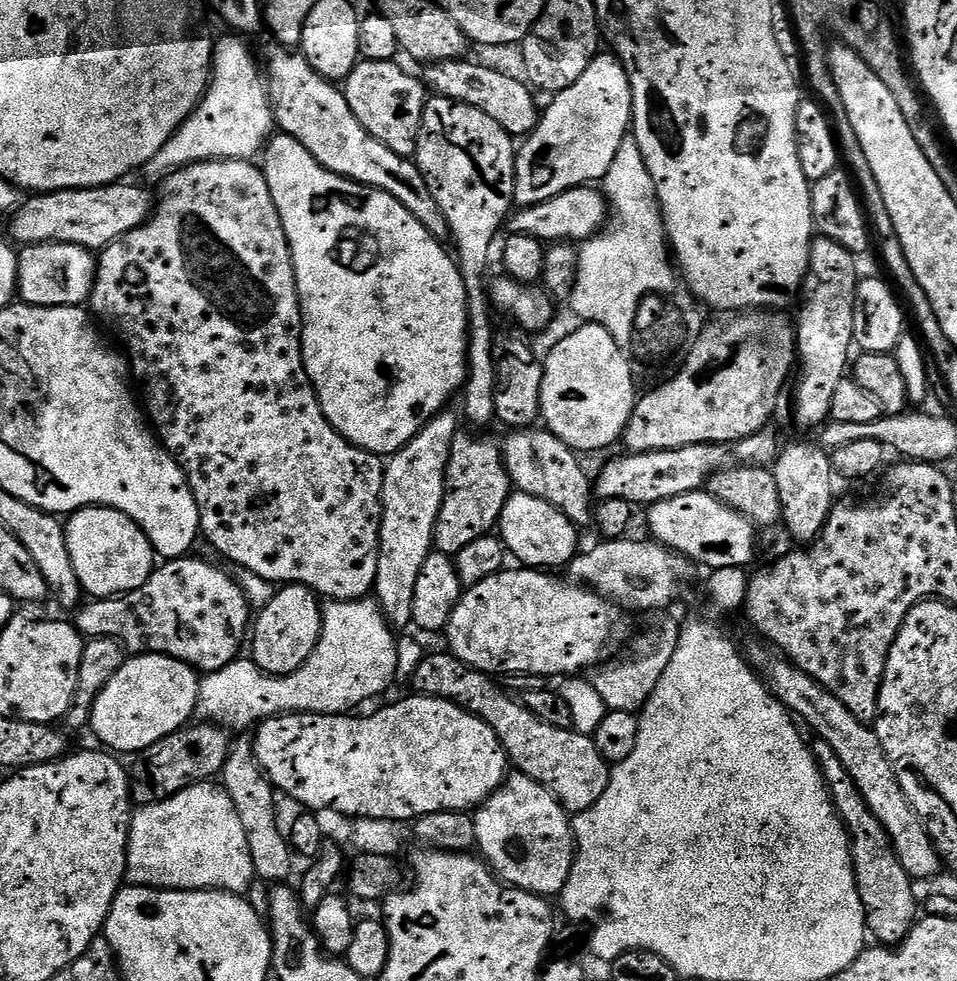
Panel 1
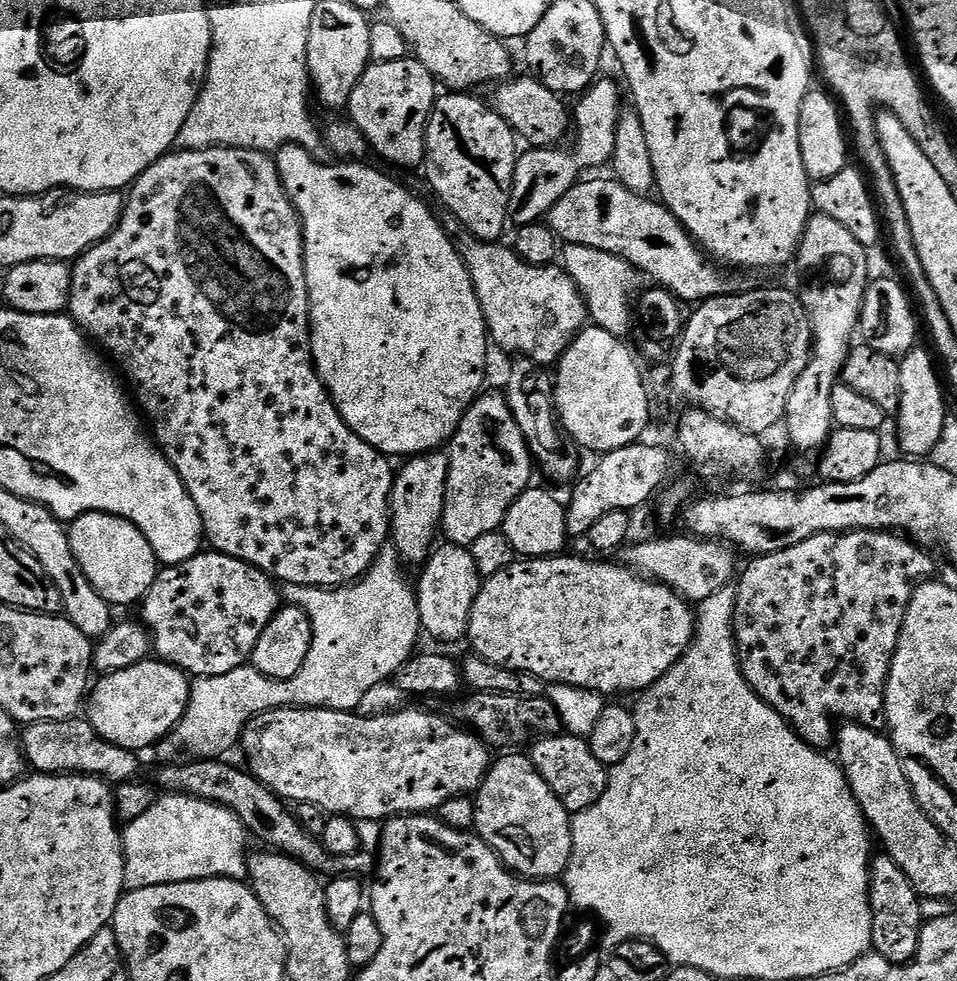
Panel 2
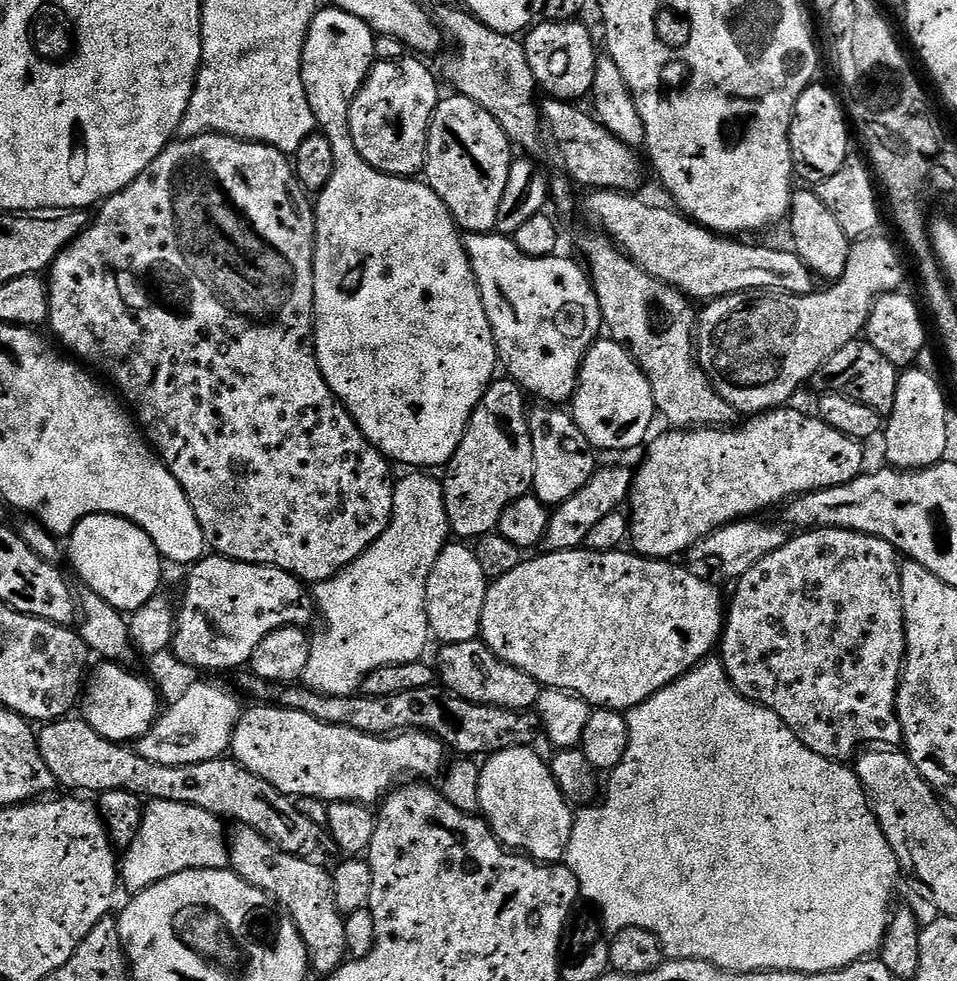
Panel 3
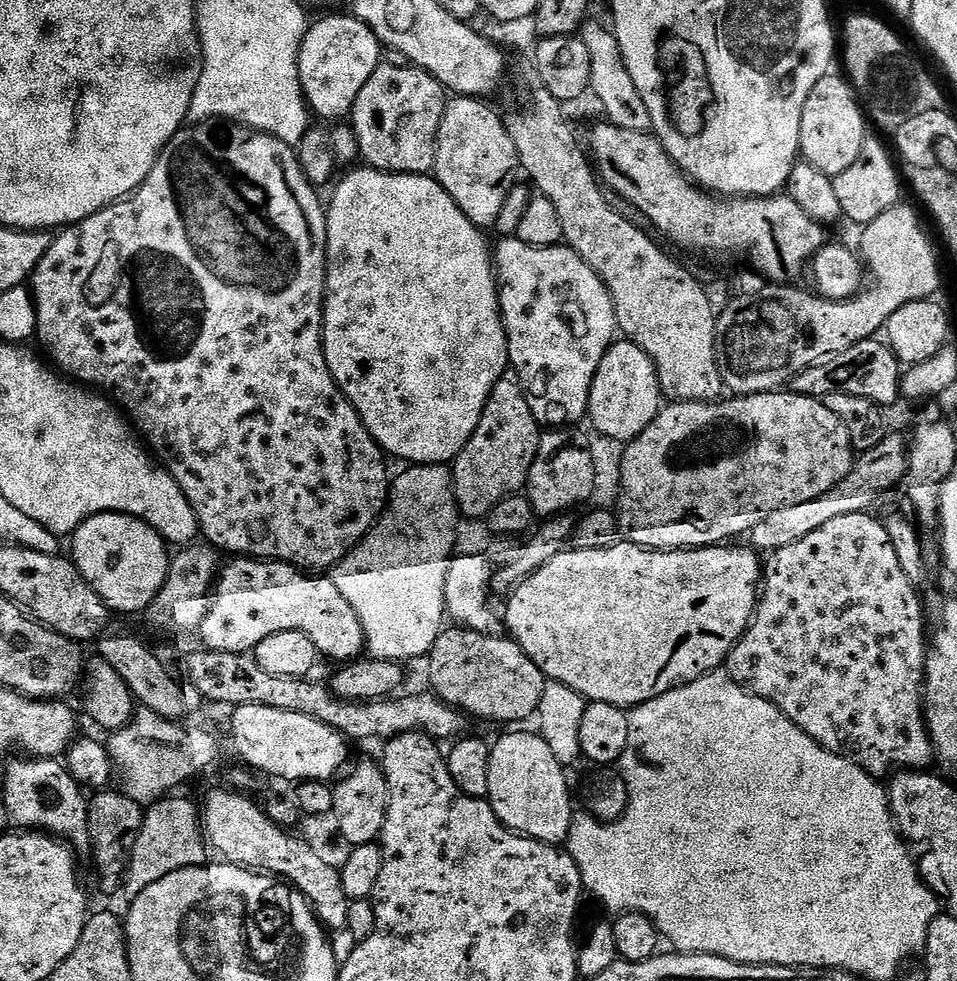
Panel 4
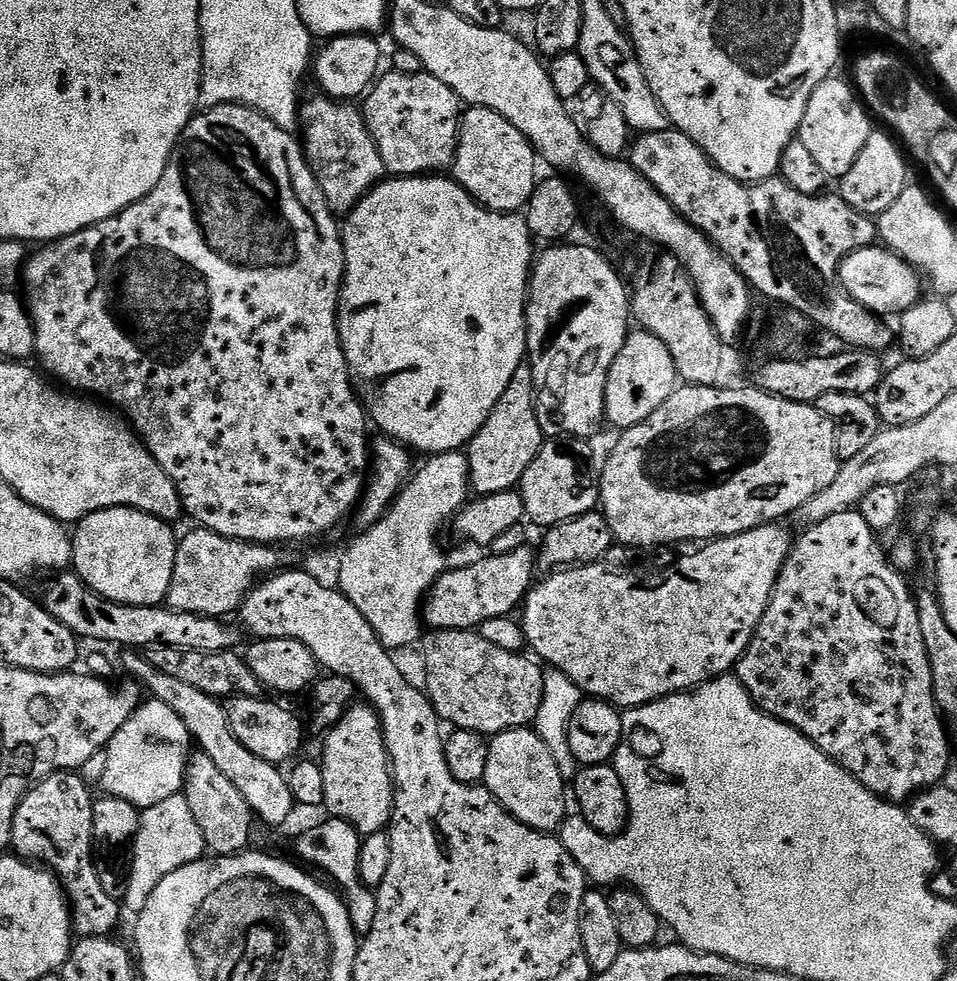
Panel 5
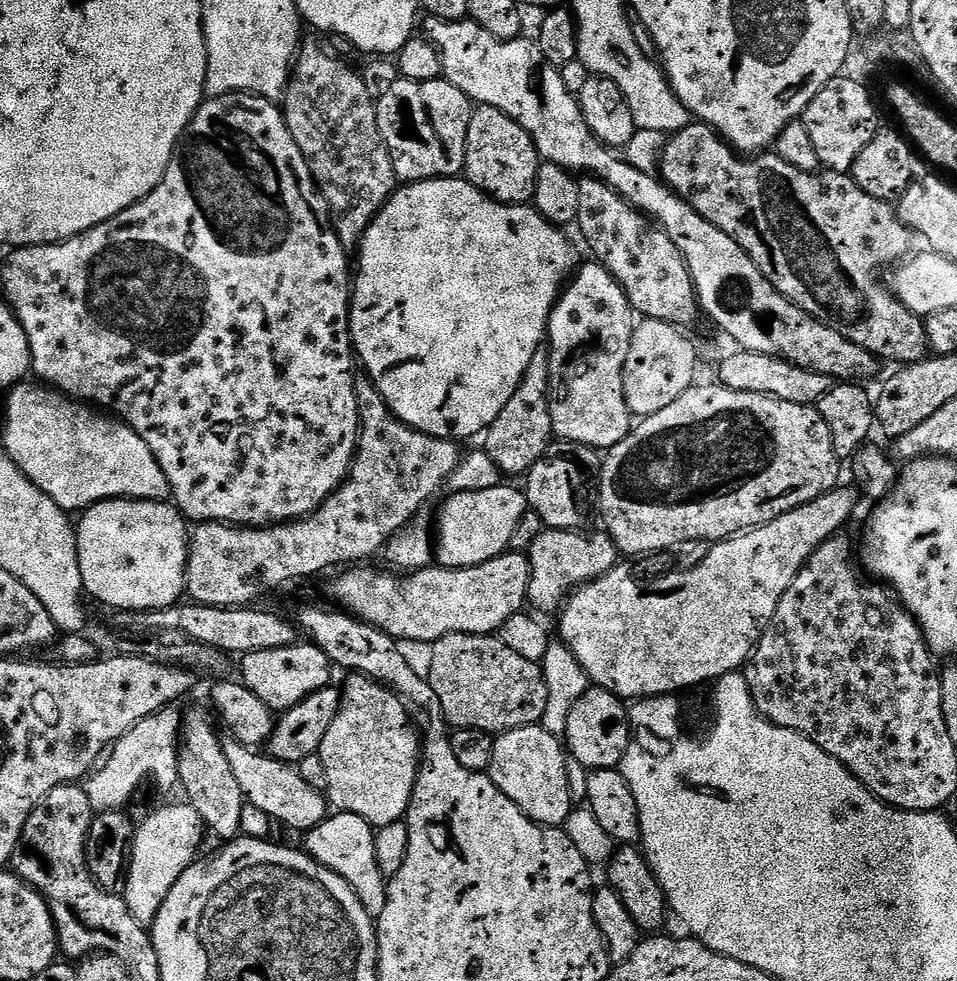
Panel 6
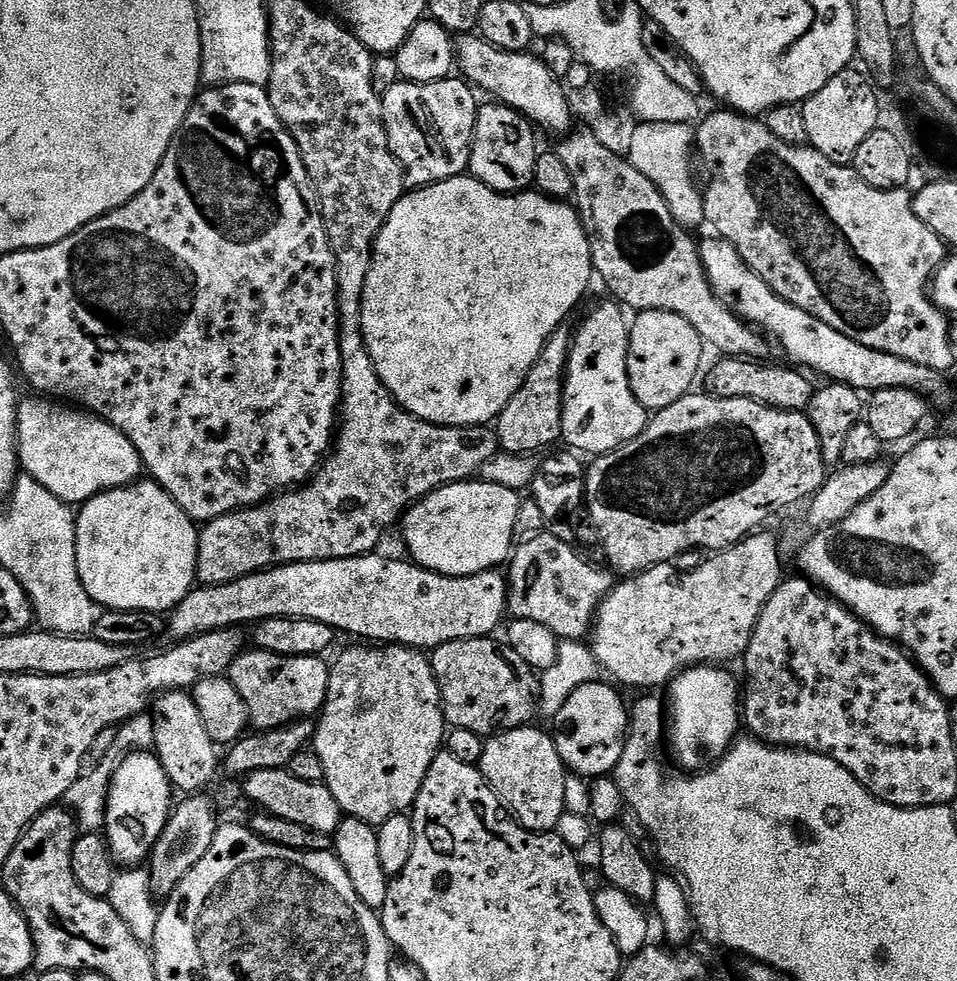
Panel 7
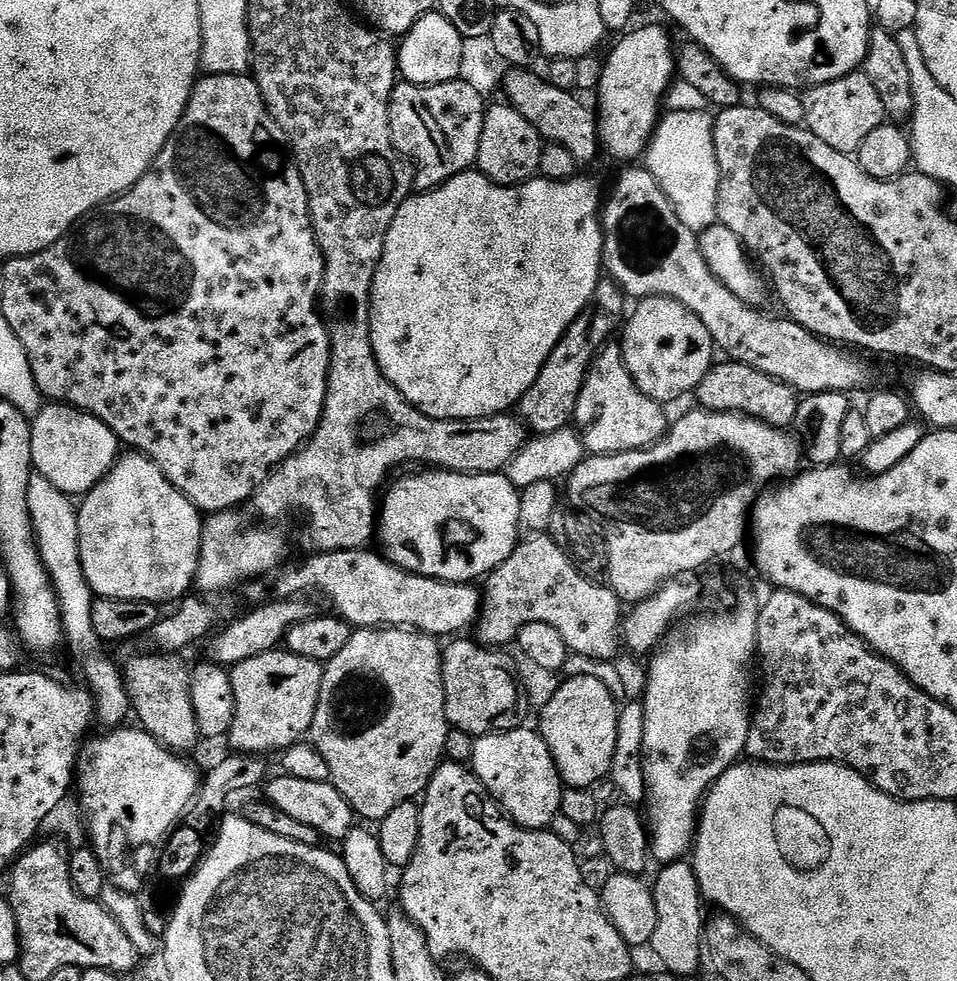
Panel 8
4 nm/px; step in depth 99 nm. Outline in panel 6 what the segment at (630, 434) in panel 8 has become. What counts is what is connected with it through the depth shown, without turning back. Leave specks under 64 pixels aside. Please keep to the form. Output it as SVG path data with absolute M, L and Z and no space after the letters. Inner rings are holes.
M589 262L578 272L567 281L548 319L550 422L553 437L561 441L607 450L622 442L634 427L624 398L624 367L634 313L619 282L602 265Z

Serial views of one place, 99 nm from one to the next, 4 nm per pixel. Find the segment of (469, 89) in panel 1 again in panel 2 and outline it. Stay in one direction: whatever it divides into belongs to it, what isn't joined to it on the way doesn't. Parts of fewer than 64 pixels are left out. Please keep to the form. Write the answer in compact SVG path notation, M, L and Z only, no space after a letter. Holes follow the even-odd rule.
M531 75L509 78L497 83L491 89L490 106L512 127L513 132L525 145L535 148L551 148L559 145L560 140L570 128L570 108L563 104L561 93L550 90L541 80Z

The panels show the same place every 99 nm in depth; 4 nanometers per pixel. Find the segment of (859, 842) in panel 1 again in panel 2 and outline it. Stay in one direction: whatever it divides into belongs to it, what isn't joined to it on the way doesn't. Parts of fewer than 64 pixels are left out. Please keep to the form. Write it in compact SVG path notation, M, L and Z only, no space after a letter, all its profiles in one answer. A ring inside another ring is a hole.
M876 854L868 870L870 878L870 906L872 918L873 951L891 964L911 963L920 945L921 930L924 925L921 896L914 890L910 878L902 874L902 866L886 854Z

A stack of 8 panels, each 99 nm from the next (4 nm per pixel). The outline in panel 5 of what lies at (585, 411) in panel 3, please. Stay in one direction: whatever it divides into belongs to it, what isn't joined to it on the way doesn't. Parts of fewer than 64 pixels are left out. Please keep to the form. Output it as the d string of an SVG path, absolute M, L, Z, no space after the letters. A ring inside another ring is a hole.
M643 330L629 331L622 350L618 350L618 358L610 368L606 382L604 415L607 423L613 424L616 430L638 426L638 422L650 418L650 414L654 414L677 387L674 358L670 350L666 350L666 342Z

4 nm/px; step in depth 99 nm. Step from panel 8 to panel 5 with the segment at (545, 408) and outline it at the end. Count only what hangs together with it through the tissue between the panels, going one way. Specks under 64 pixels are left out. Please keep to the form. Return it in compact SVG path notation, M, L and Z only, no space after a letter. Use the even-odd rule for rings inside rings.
M520 367L514 378L510 378L506 394L498 398L498 406L486 418L482 430L467 444L470 488L477 497L513 491L545 444L546 432L540 427L536 413L536 394L531 367Z

